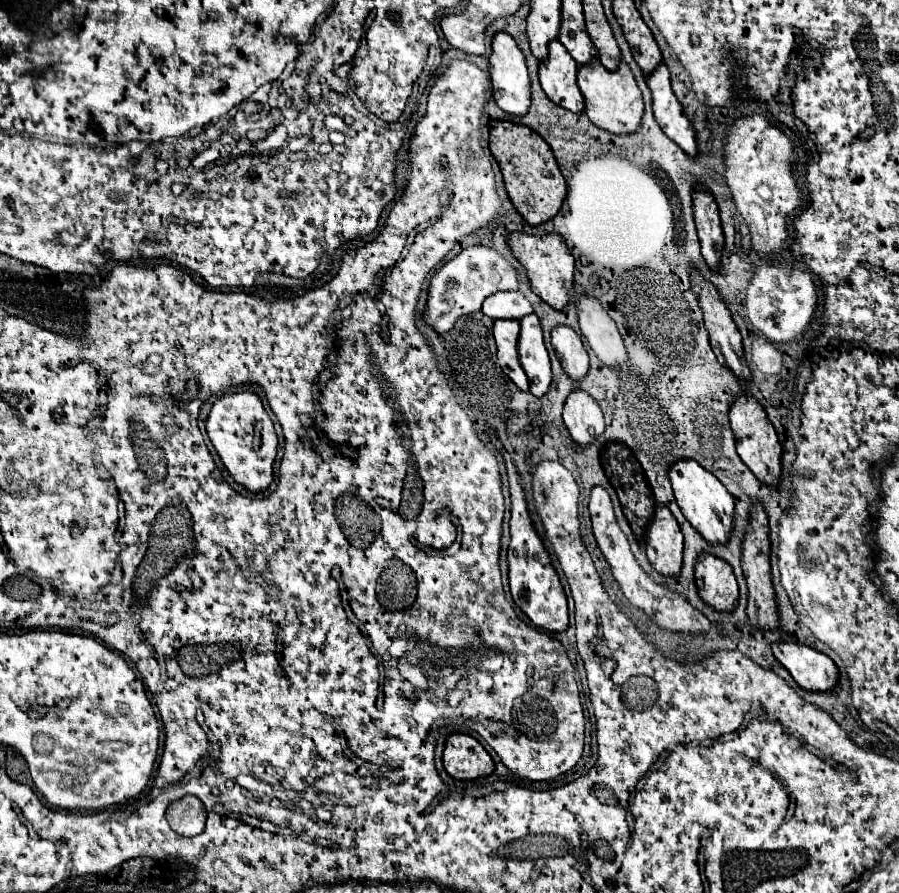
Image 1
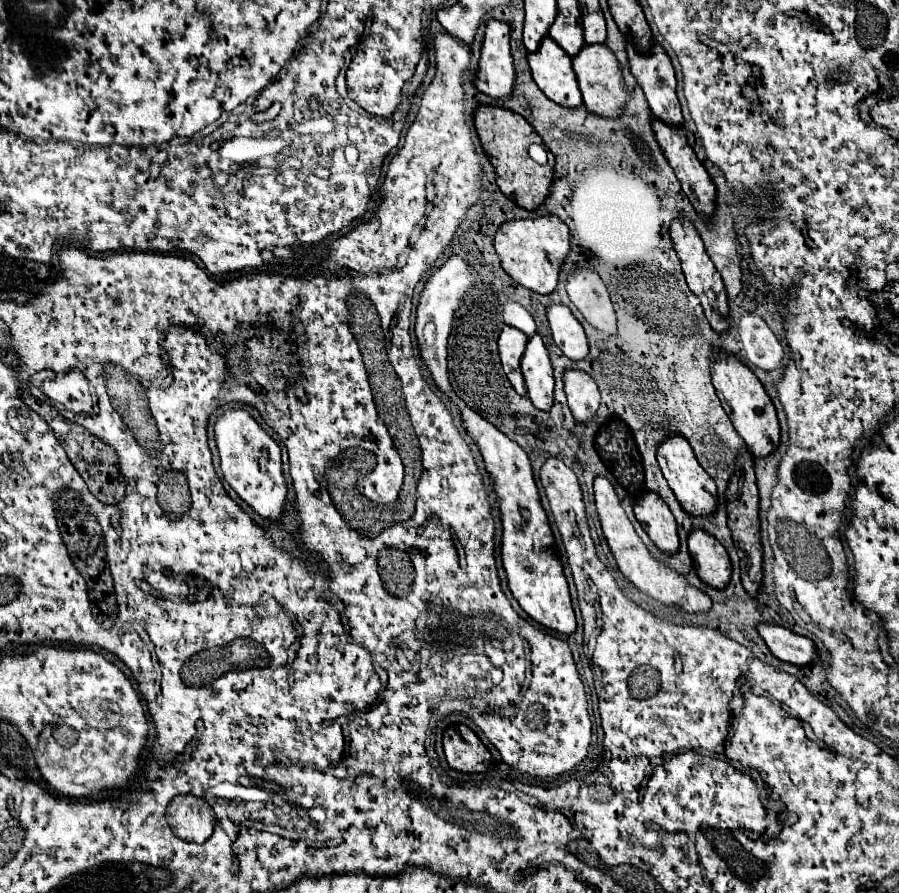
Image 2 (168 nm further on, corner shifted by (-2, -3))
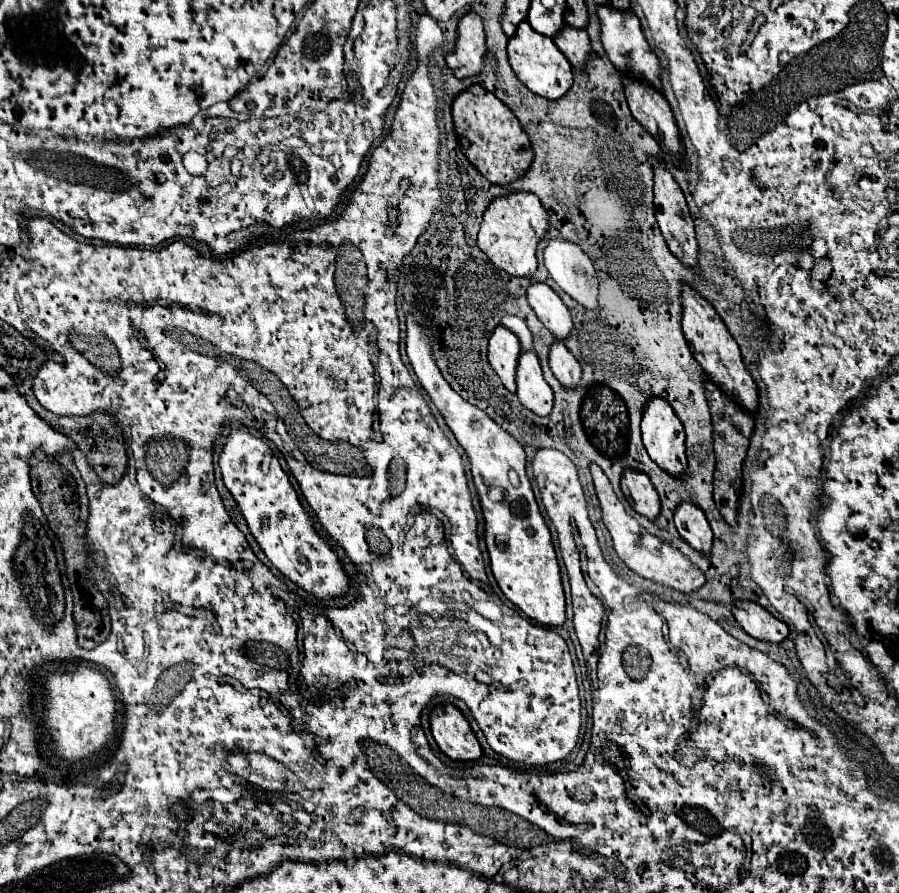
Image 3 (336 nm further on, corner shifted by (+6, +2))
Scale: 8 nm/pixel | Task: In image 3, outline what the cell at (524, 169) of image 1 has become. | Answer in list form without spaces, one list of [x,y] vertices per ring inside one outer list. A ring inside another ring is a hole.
[[[473,84],[455,96],[451,112],[463,154],[489,182],[509,184],[525,174],[533,160],[529,138],[513,118],[511,110],[499,98],[495,98],[489,90],[485,92],[479,84]]]

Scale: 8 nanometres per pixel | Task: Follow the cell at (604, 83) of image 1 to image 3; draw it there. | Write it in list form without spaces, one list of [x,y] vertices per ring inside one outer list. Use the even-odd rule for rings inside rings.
[[[563,26],[563,30],[559,30],[559,36],[553,38],[557,48],[567,56],[567,60],[571,62],[573,68],[581,70],[587,62],[587,56],[591,52],[591,44],[589,44],[589,36],[585,30],[575,30],[573,26]]]

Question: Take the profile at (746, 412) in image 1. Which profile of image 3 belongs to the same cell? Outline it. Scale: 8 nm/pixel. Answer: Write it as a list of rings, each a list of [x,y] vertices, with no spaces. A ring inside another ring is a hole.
[[[683,284],[681,302],[683,302],[683,318],[681,318],[683,334],[685,334],[685,338],[687,338],[687,342],[691,346],[691,352],[695,356],[695,360],[701,364],[703,372],[723,392],[727,392],[739,406],[743,406],[749,412],[755,412],[757,410],[757,386],[755,386],[751,374],[747,372],[747,368],[743,366],[739,346],[733,340],[733,336],[729,334],[729,330],[727,330],[725,322],[721,320],[721,316],[715,312],[711,302],[707,302],[699,292],[695,292],[687,284]]]

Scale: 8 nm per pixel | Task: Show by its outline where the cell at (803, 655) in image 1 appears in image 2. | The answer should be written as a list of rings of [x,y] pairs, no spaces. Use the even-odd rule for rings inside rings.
[[[763,623],[757,627],[757,631],[777,659],[787,661],[797,667],[805,667],[805,665],[815,663],[817,647],[811,639],[797,635],[797,633],[793,633],[785,627],[779,627],[779,625],[765,625]]]

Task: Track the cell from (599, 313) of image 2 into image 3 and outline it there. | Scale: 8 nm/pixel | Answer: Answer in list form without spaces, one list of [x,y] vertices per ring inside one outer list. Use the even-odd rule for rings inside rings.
[[[553,238],[545,248],[545,266],[563,292],[587,310],[597,308],[597,276],[587,254],[569,240]]]

